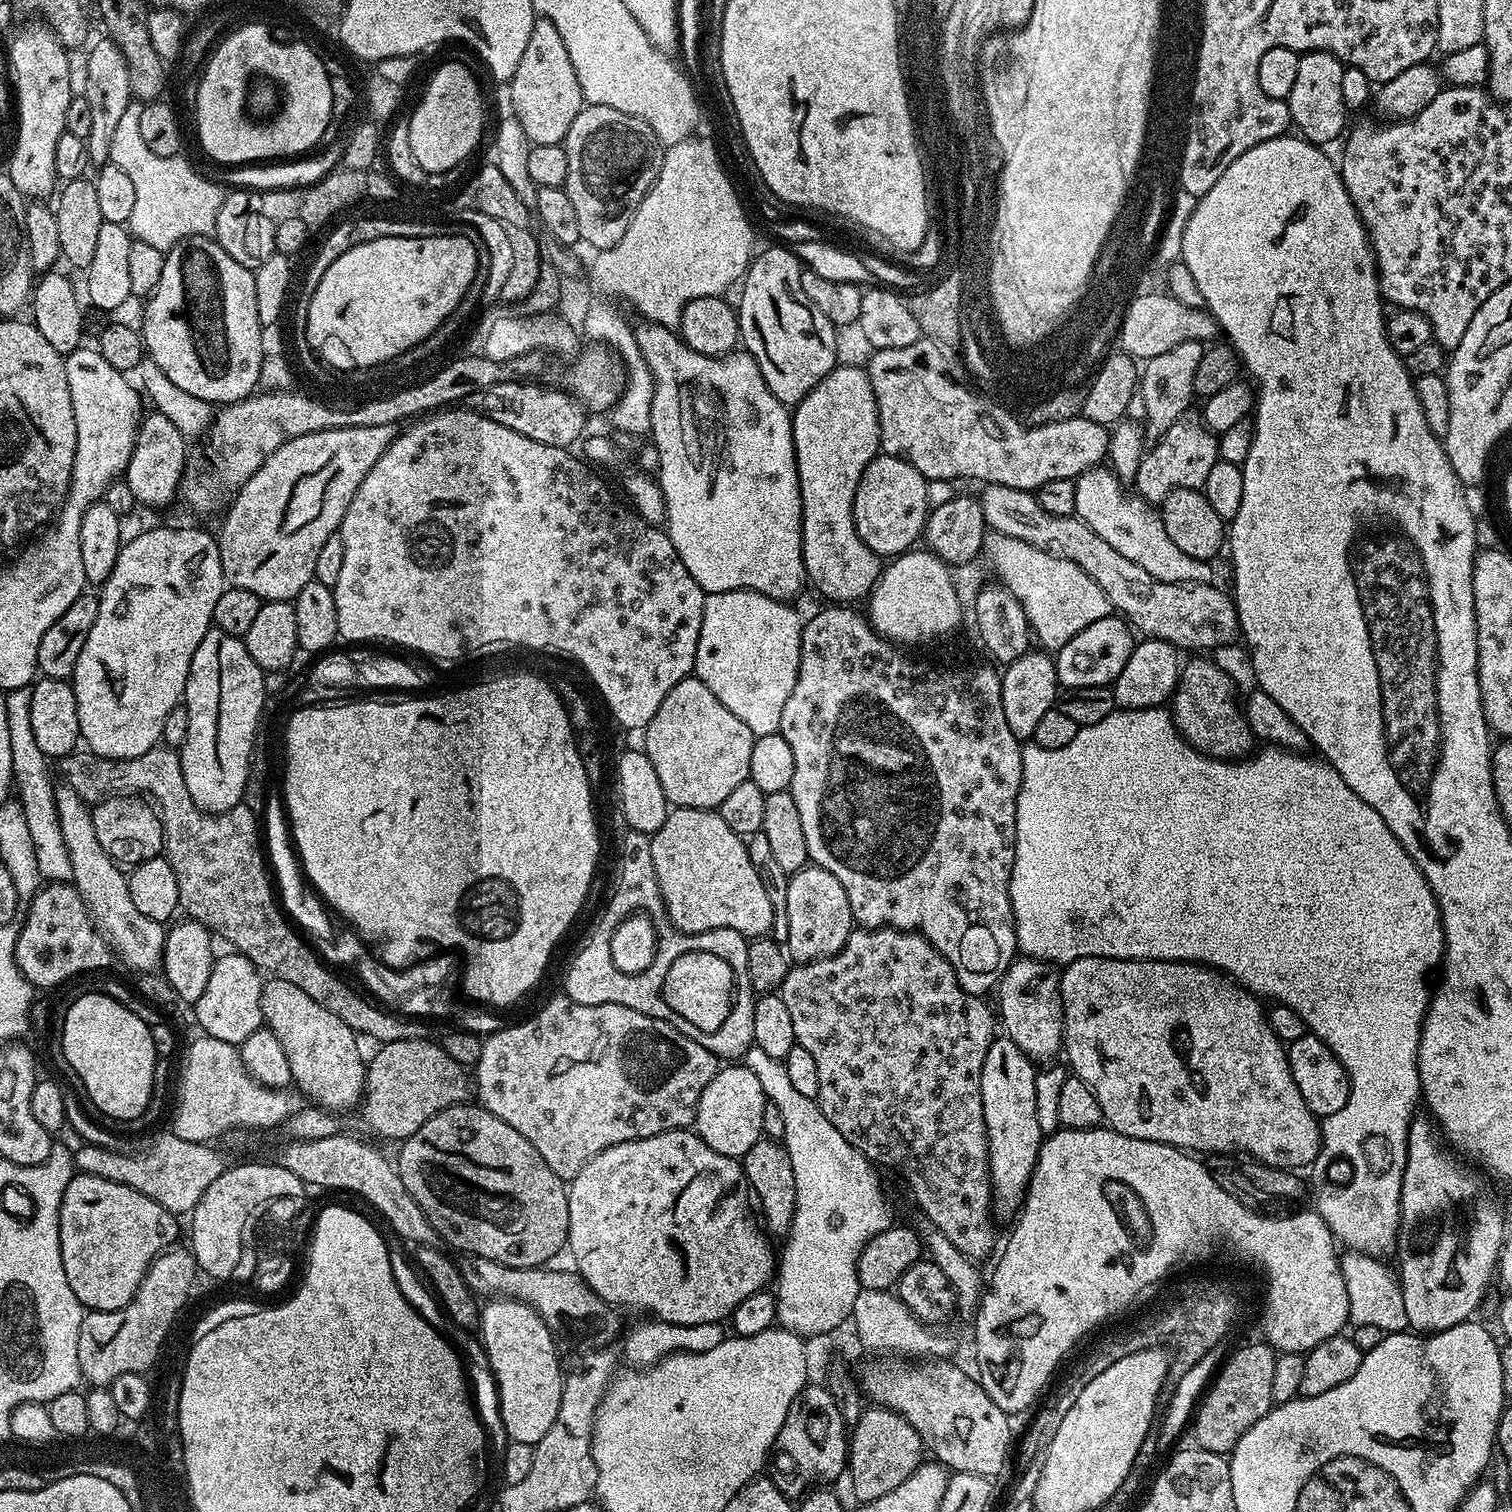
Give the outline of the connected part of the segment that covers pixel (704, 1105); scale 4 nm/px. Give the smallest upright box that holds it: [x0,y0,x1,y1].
[694,1066,765,1158]

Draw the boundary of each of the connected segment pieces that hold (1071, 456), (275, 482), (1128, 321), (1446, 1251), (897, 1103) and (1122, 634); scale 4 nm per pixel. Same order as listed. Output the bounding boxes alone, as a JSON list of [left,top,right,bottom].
[[866,338,1109,493],[218,424,398,601],[1118,294,1218,362],[1394,1119,1506,1334],[778,926,998,1262],[1055,614,1134,689]]

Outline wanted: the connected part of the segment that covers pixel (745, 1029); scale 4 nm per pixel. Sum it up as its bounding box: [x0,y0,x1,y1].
[563,870,757,1058]

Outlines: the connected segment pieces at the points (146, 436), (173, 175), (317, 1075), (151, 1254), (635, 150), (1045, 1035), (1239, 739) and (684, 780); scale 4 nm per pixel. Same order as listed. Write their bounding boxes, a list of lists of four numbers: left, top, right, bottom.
[[126,410,186,508],[108,102,226,250],[262,978,365,1114],[60,1175,180,1312],[562,103,662,250],[998,956,1064,1062],[1170,660,1254,758],[642,678,754,810]]

